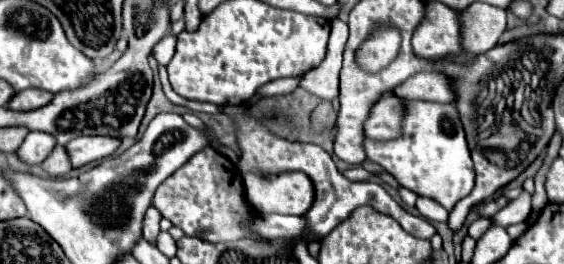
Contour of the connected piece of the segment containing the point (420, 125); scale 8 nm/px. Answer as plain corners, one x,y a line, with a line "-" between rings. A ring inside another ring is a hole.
411,101
403,119
403,137
383,143
365,139
365,151
371,161
379,163
397,179
399,187
411,189
421,197
435,199
447,211
451,211
459,199
469,195
475,185
475,171
465,131
457,117
457,109
453,109
451,103

